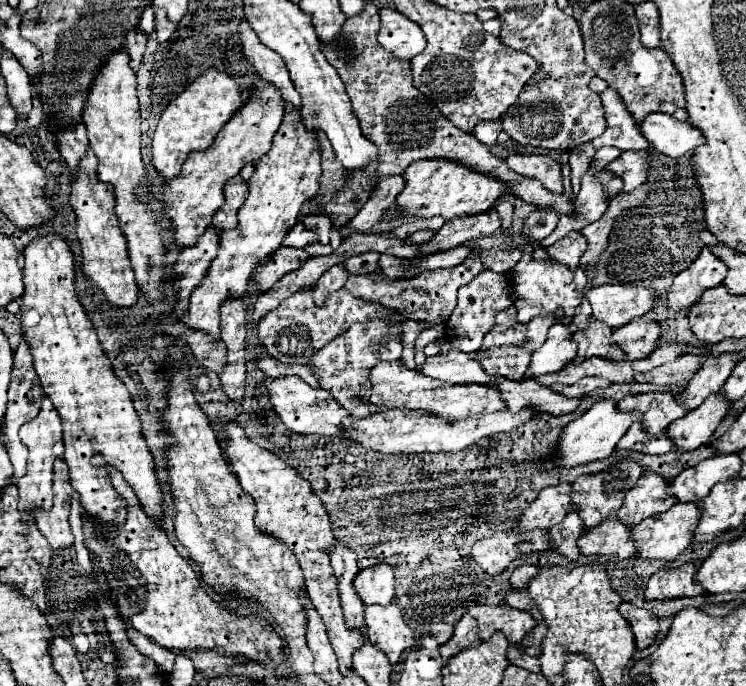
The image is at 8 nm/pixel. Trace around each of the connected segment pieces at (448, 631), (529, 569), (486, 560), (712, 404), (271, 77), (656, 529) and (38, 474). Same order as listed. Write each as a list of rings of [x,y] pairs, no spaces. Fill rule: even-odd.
[[[434,624],[434,626],[432,626],[432,636],[434,636],[440,644],[448,642],[450,636],[452,636],[452,632],[454,632],[454,628],[448,626],[448,624]]]
[[[520,566],[520,568],[516,568],[514,570],[514,574],[512,574],[512,578],[510,578],[510,584],[512,584],[512,588],[528,588],[528,584],[530,584],[530,580],[534,578],[534,576],[538,576],[538,568],[536,566]]]
[[[532,530],[532,532],[496,532],[492,538],[484,538],[476,542],[472,548],[474,560],[480,564],[480,568],[488,574],[502,574],[510,562],[518,558],[518,554],[530,554],[530,552],[544,552],[548,550],[548,530]]]
[[[712,394],[710,398],[706,398],[706,402],[702,402],[700,408],[674,420],[666,428],[668,438],[674,440],[674,446],[680,452],[696,450],[710,440],[710,436],[726,416],[726,412],[728,412],[728,406],[724,396]]]
[[[240,22],[238,36],[242,40],[242,50],[244,50],[246,60],[256,68],[260,78],[264,82],[272,82],[280,90],[282,100],[292,102],[294,108],[300,108],[300,96],[290,80],[290,74],[288,74],[284,60],[274,50],[270,50],[262,42],[258,42],[258,36],[248,26],[248,22]]]
[[[674,504],[666,514],[658,514],[658,518],[646,518],[646,522],[630,528],[630,540],[636,544],[636,556],[650,560],[676,560],[678,554],[692,542],[692,528],[700,518],[700,508],[696,504]]]
[[[46,396],[42,398],[42,408],[40,408],[38,416],[32,422],[26,422],[24,428],[20,428],[20,440],[28,448],[28,470],[16,482],[16,488],[20,488],[18,510],[24,512],[26,522],[28,522],[30,514],[34,514],[32,510],[50,510],[52,508],[52,468],[54,468],[54,460],[60,458],[64,452],[60,416],[54,410],[54,404]]]

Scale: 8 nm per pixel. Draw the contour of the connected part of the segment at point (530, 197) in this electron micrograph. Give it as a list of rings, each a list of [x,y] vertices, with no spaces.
[[[366,2],[364,12],[354,18],[348,18],[342,26],[342,42],[354,52],[356,56],[354,62],[346,62],[340,56],[340,50],[336,50],[336,46],[330,46],[330,44],[326,46],[324,42],[320,42],[320,48],[326,60],[336,68],[338,76],[342,78],[346,86],[346,94],[350,96],[352,112],[360,122],[362,134],[376,144],[378,158],[366,166],[364,174],[346,174],[346,182],[334,194],[334,198],[326,204],[318,204],[308,214],[324,214],[332,220],[334,228],[342,228],[346,226],[346,222],[350,222],[350,218],[354,218],[354,214],[358,214],[358,210],[370,198],[370,192],[378,186],[378,182],[384,176],[402,174],[410,162],[422,160],[422,158],[426,160],[444,158],[444,160],[458,162],[474,172],[498,178],[500,182],[508,186],[508,194],[524,200],[526,204],[532,204],[536,208],[552,208],[558,214],[574,214],[574,204],[568,196],[554,194],[546,190],[538,180],[516,174],[514,170],[506,166],[504,160],[492,156],[490,150],[482,146],[482,142],[478,142],[470,132],[462,132],[454,128],[452,122],[446,122],[446,118],[442,118],[434,102],[430,102],[424,94],[420,94],[414,88],[410,60],[394,58],[388,50],[384,50],[378,44],[376,40],[378,30],[380,30],[378,6],[374,2]]]

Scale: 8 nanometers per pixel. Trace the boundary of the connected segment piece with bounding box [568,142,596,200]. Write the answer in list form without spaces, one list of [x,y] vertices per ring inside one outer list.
[[[588,142],[588,144],[582,144],[580,148],[570,150],[568,164],[570,164],[572,200],[578,196],[578,190],[580,190],[580,178],[582,178],[584,172],[590,168],[590,162],[592,162],[592,158],[594,158],[594,152],[596,152],[596,148],[594,148],[590,142]]]

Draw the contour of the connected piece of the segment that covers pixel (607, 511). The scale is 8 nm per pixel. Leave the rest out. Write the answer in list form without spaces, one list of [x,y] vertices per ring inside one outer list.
[[[624,460],[608,472],[602,472],[602,474],[596,474],[596,476],[580,476],[572,484],[570,496],[572,496],[574,510],[580,514],[582,522],[584,522],[584,528],[590,530],[590,528],[602,524],[610,514],[618,512],[618,506],[622,506],[622,498],[624,498],[626,490],[630,490],[642,474],[644,474],[642,466],[638,466],[634,460]]]

